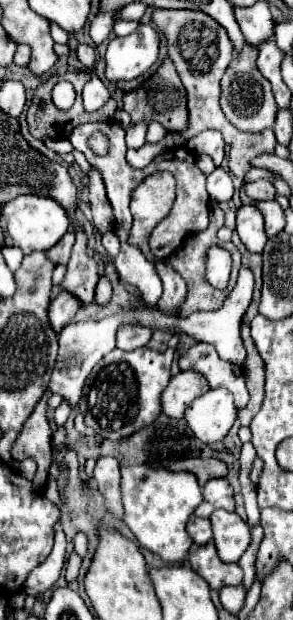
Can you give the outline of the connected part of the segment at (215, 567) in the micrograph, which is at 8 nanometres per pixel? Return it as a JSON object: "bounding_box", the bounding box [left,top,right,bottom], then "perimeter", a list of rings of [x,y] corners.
{"bounding_box":[189,542,243,590],"perimeter":[[[213,542],[199,546],[195,552],[191,552],[189,564],[203,580],[209,582],[213,590],[221,590],[223,586],[239,586],[243,580],[241,566],[221,562]]]}

